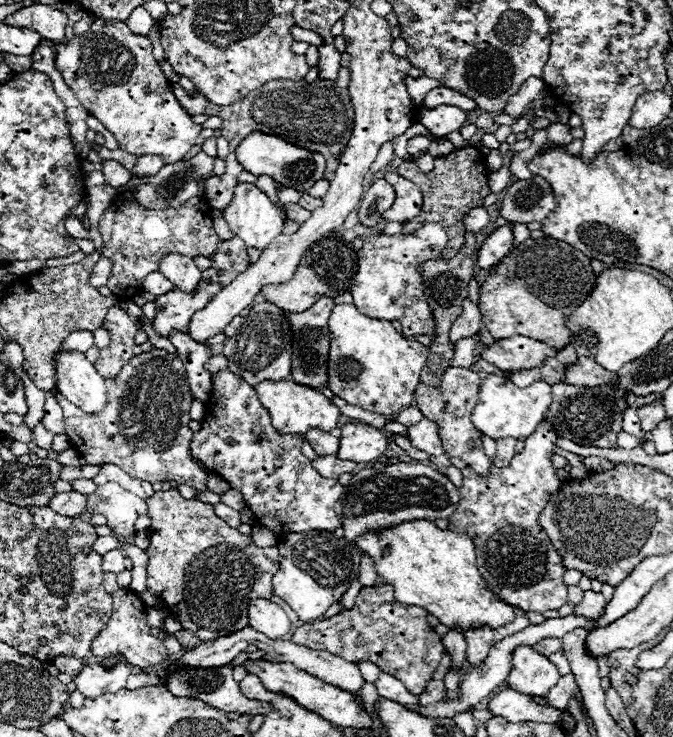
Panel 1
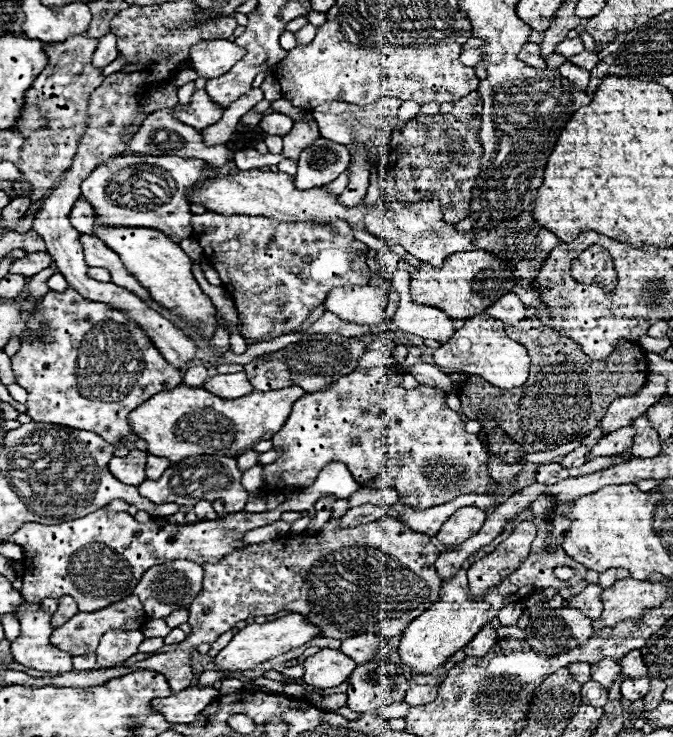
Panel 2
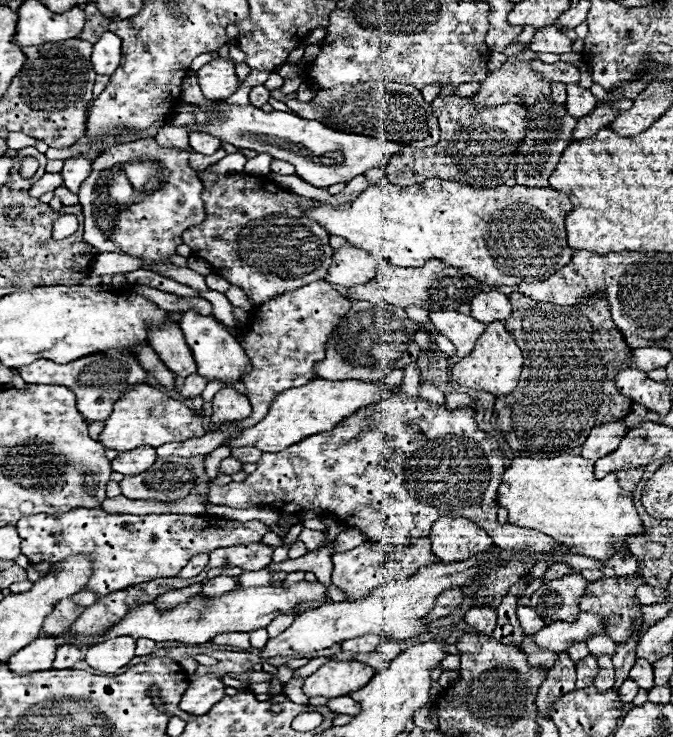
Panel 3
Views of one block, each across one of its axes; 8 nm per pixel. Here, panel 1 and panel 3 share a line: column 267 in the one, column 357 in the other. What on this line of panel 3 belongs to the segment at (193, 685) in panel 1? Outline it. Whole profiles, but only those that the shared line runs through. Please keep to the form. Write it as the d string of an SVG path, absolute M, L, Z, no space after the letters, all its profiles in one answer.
M350 696L332 698L326 706L328 706L332 712L336 712L336 714L350 714L350 716L356 716L356 712L360 712L360 704L354 702Z

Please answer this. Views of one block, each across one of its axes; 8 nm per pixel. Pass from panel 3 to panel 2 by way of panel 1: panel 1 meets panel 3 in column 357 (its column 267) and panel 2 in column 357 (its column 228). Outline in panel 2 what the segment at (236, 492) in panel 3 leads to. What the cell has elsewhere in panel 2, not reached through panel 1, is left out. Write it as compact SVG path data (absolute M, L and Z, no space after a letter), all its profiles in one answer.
M376 366L376 368L362 368L354 374L348 374L348 376L342 376L340 380L332 382L326 390L320 390L320 392L312 392L304 398L300 398L294 408L292 408L292 414L288 416L286 424L274 434L272 438L272 448L274 450L280 450L280 458L268 466L264 466L264 488L266 493L274 492L290 492L294 488L308 488L314 484L318 472L330 464L330 462L342 462L348 466L348 470L352 472L354 480L362 486L362 488L372 488L372 490L384 490L384 488L394 488L398 492L398 504L404 504L404 506L410 506L410 508L416 508L416 510L424 510L424 508L432 508L432 506L440 506L444 502L450 502L454 500L456 496L460 494L496 494L498 492L498 484L496 480L490 476L488 472L488 450L484 446L484 442L480 442L478 434L470 434L466 432L466 422L462 422L460 414L456 410L452 410L448 404L446 404L446 394L442 394L440 390L436 388L428 388L428 386L418 386L414 390L406 390L402 386L402 380L400 380L400 372L396 368L390 368L390 366Z

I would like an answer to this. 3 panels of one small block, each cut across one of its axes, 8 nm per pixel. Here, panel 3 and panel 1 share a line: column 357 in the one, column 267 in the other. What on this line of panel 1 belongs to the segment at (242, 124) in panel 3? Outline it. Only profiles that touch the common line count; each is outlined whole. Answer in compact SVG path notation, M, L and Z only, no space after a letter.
M252 132L246 136L238 148L236 148L236 160L242 164L242 168L254 176L270 176L274 182L294 188L298 192L306 192L314 182L318 182L326 170L326 160L318 152L310 152L304 148L296 148L288 142L284 142L278 136Z

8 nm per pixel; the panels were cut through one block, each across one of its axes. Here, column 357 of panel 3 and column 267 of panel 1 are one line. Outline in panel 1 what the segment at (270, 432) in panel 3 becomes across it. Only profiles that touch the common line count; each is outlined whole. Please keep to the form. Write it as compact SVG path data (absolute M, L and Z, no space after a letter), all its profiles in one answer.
M264 380L264 382L256 384L254 390L260 396L262 406L266 406L268 414L272 416L272 426L280 434L306 434L312 428L330 432L338 424L338 418L340 418L338 408L318 390L300 386L300 384L292 382L292 380L280 380L280 382Z

